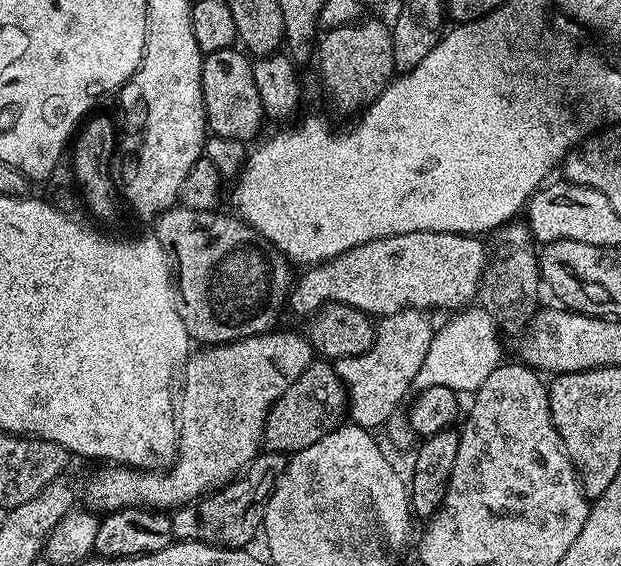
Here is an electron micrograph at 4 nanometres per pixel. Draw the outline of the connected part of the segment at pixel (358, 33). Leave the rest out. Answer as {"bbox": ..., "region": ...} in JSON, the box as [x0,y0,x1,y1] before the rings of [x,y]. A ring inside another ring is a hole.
{"bbox":[317,16,395,111],"region":[[[366,16],[357,22],[346,22],[340,28],[326,30],[317,39],[318,70],[331,100],[340,109],[361,111],[375,102],[395,77],[390,32],[387,23],[385,26],[380,19]]]}

